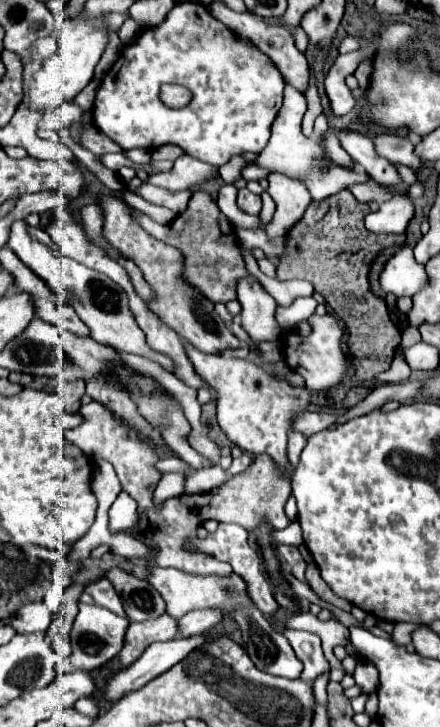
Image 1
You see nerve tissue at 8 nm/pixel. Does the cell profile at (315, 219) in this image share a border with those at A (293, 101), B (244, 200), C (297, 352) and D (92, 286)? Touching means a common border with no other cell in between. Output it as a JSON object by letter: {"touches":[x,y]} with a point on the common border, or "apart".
{"A":{"touches":[330,194]},"B":"apart","C":{"touches":[339,320]},"D":"apart"}

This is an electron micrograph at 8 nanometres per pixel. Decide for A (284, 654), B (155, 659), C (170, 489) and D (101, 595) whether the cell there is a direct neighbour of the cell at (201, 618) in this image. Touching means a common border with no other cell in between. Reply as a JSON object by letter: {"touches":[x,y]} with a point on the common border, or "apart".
{"A":{"touches":[201,609]},"B":{"touches":[189,636]},"C":"apart","D":"apart"}

